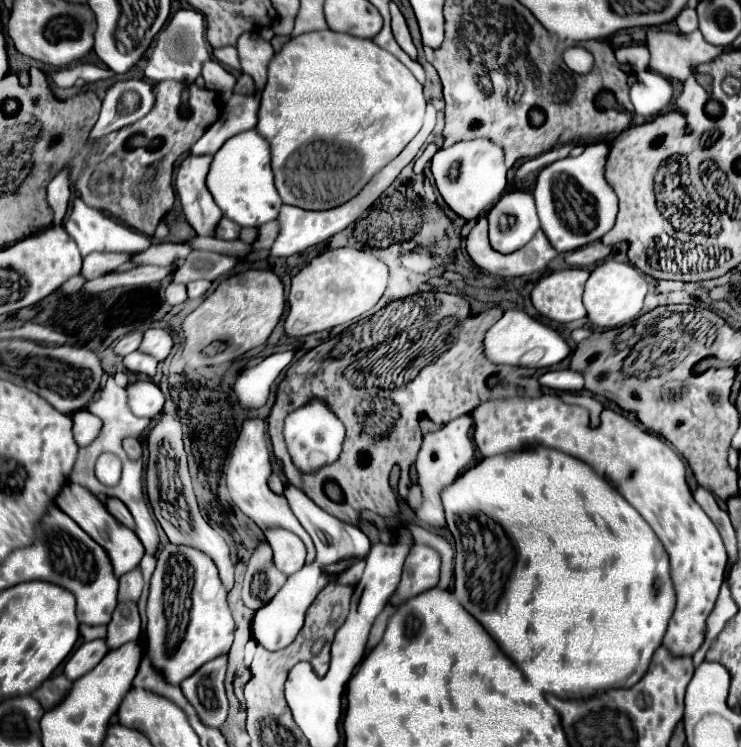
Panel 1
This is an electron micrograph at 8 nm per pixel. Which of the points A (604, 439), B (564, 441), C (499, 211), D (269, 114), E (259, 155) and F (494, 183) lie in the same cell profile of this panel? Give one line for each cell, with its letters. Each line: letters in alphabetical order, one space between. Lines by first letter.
A B
C
D
E
F

